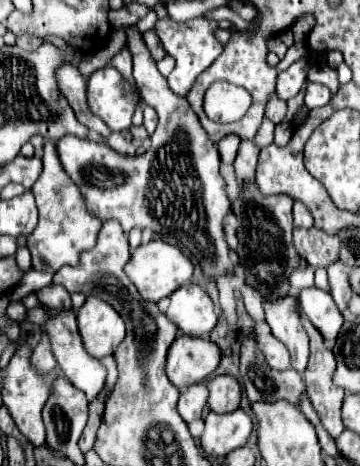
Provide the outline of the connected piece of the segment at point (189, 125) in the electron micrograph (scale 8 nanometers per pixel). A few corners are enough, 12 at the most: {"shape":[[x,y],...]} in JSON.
{"shape":[[126,47],[160,121],[144,155],[66,135],[64,171],[98,219],[172,237],[216,281],[234,273],[216,145]]}

